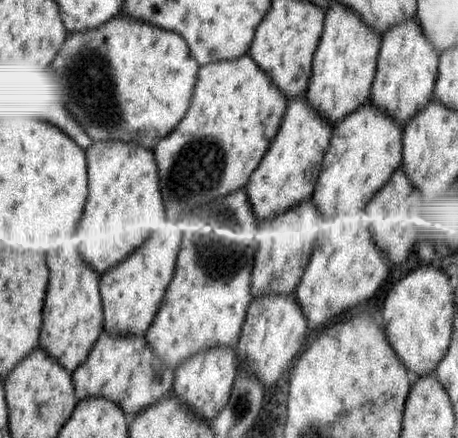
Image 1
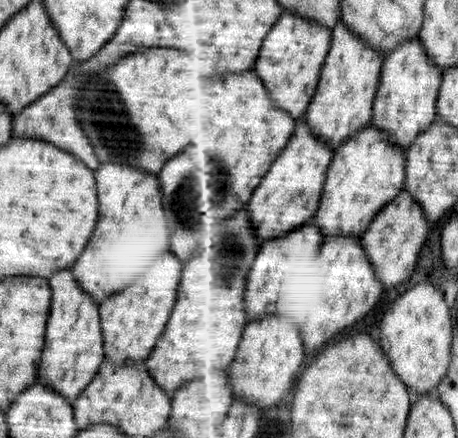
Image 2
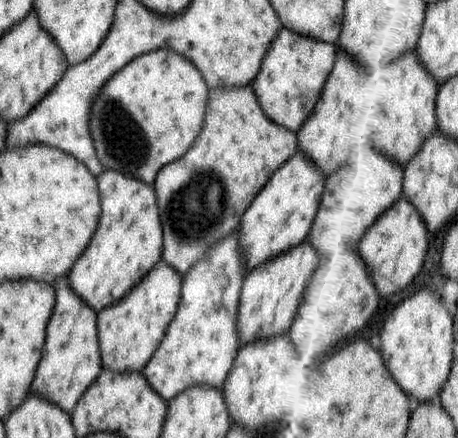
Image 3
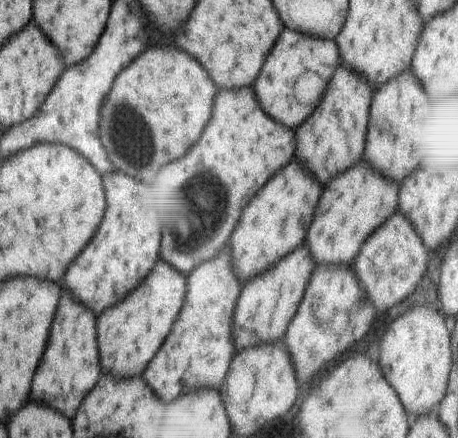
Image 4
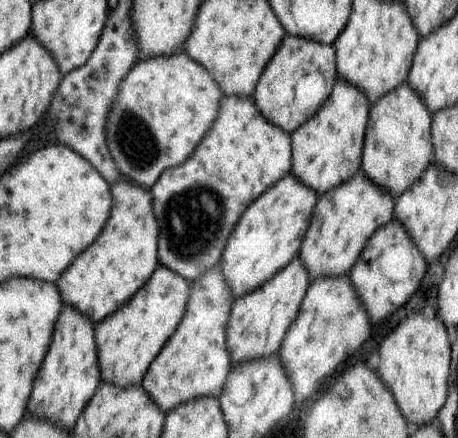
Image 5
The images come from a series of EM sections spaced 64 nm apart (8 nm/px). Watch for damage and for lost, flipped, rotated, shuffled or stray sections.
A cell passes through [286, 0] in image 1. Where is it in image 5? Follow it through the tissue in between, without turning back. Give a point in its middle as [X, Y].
[304, 69]

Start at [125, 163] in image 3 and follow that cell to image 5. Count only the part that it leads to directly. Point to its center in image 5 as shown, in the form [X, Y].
[164, 105]

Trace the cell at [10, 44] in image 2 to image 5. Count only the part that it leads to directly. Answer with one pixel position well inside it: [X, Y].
[20, 84]

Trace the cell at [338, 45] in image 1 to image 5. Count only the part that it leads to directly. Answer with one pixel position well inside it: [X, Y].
[326, 150]

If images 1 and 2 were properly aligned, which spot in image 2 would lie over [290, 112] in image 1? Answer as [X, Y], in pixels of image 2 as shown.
[296, 122]

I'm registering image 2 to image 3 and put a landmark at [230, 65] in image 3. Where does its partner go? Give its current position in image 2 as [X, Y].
[231, 56]

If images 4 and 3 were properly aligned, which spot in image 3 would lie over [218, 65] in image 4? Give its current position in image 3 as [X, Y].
[217, 70]

